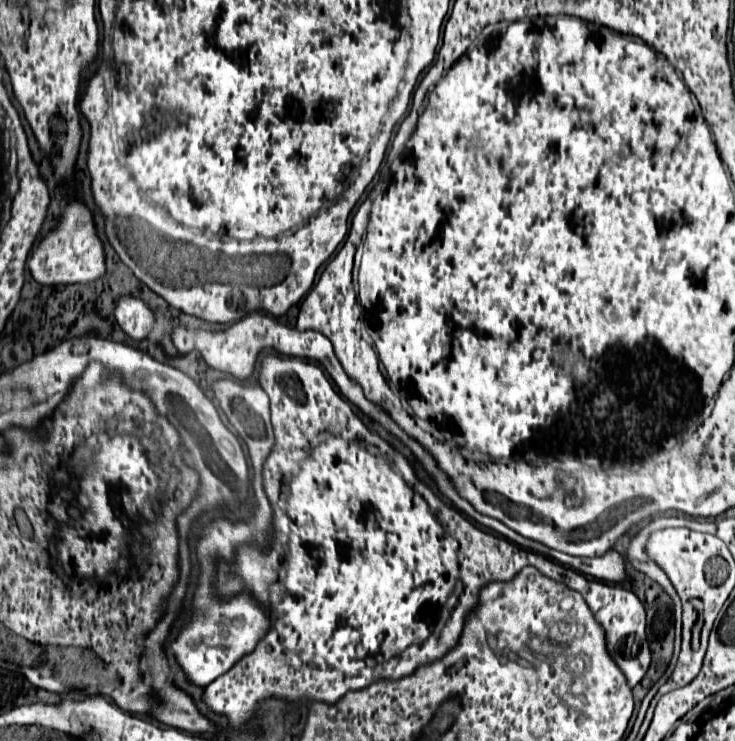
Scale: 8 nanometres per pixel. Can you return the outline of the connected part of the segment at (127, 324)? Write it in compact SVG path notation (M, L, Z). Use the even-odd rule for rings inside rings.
M125 294L115 300L115 320L129 338L143 340L153 330L157 314L141 298Z

